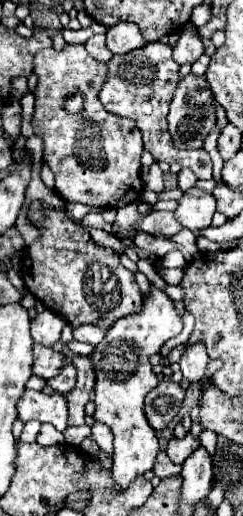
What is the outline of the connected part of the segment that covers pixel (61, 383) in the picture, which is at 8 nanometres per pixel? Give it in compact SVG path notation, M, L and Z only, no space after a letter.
M64 356L64 360L66 360L66 364L60 368L58 376L54 376L54 378L46 380L46 382L48 382L48 386L52 386L52 388L54 388L56 392L60 392L60 394L68 394L68 392L74 388L74 384L76 384L74 364L68 360L68 356Z

